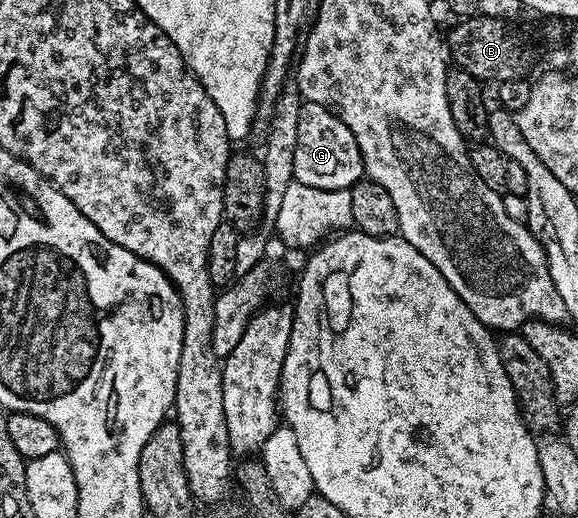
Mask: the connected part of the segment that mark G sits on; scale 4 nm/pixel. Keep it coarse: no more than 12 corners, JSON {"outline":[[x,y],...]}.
{"outline":[[303,104],[295,182],[345,191],[364,179],[353,130]]}

